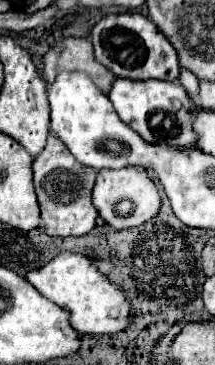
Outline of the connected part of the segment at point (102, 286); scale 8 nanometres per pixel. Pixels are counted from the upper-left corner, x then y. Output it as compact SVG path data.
M61 252L43 268L29 270L27 282L33 284L45 298L69 312L69 322L79 334L109 334L129 328L131 308L125 294L113 286L93 264L91 258L75 252Z

